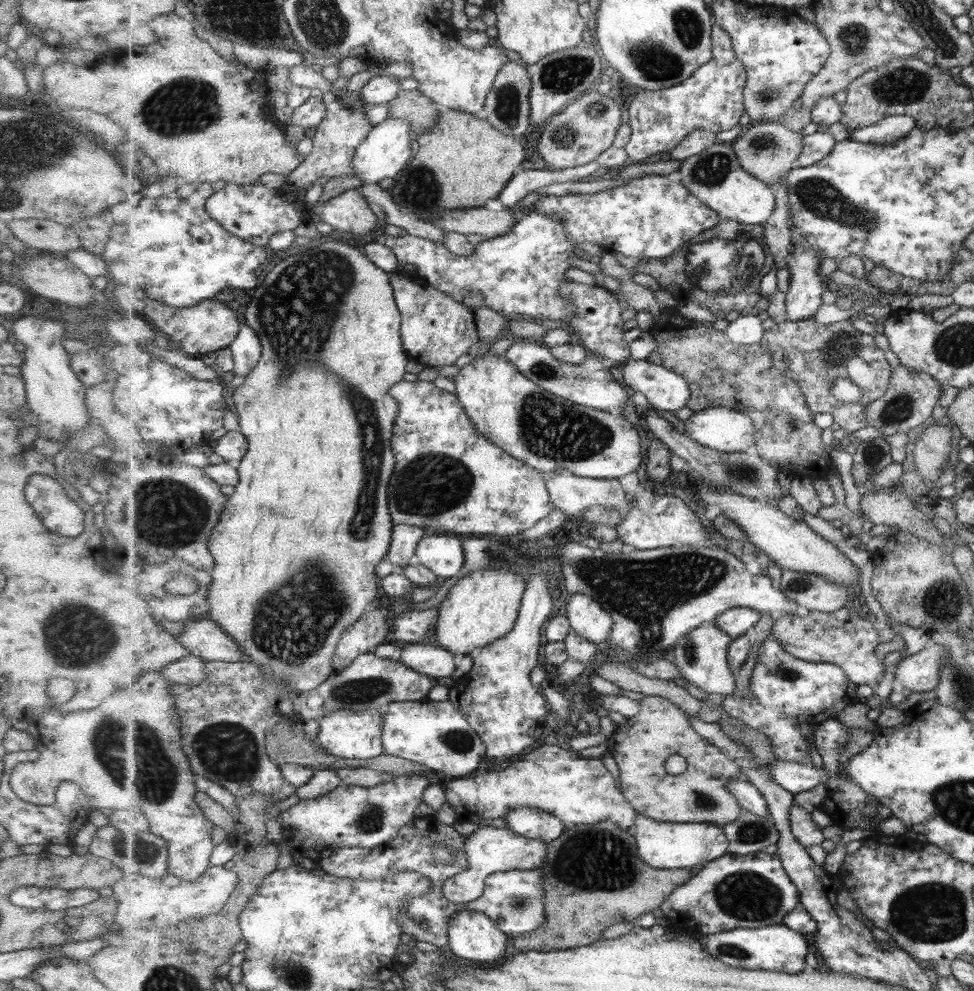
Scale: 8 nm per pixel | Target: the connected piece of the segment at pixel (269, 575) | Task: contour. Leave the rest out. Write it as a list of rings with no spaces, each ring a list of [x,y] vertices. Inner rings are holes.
[[[324,242],[301,254],[291,255],[291,258],[287,257],[287,260],[283,259],[276,265],[273,272],[266,276],[265,284],[255,290],[255,298],[244,314],[263,340],[263,356],[242,385],[229,394],[232,407],[240,419],[240,432],[249,439],[250,448],[238,464],[240,481],[235,487],[236,492],[229,497],[219,525],[210,537],[209,548],[215,555],[215,568],[211,572],[213,582],[209,584],[211,610],[208,618],[213,619],[217,626],[243,647],[251,662],[261,664],[267,672],[265,675],[289,682],[298,694],[319,687],[335,673],[332,661],[343,633],[366,614],[365,608],[377,598],[381,578],[377,573],[378,566],[387,558],[396,526],[390,513],[388,488],[389,480],[398,466],[391,440],[400,405],[390,390],[405,380],[411,357],[403,347],[402,316],[394,296],[392,275],[379,268],[366,255],[361,244]]]

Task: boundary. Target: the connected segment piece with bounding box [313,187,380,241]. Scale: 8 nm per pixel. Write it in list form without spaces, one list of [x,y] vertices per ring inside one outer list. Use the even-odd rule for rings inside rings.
[[[357,187],[346,190],[327,202],[317,203],[313,207],[313,213],[333,228],[351,232],[363,241],[371,238],[380,221]]]

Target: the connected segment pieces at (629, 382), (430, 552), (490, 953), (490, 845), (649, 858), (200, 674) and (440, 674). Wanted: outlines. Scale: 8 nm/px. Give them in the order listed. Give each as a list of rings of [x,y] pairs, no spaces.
[[[629,360],[622,365],[623,384],[647,398],[647,405],[662,411],[677,412],[688,407],[690,384],[678,372],[645,360]]]
[[[425,536],[419,542],[416,562],[431,569],[442,580],[457,576],[465,564],[462,536]]]
[[[463,910],[451,917],[447,952],[473,962],[497,962],[505,956],[509,938],[483,912]]]
[[[479,824],[473,834],[465,836],[465,853],[467,853],[467,861],[470,862],[469,872],[475,872],[475,876],[481,876],[483,880],[510,870],[542,869],[543,864],[546,864],[547,850],[547,843],[521,836],[509,827],[495,828],[495,826]]]
[[[637,813],[633,836],[639,848],[643,862],[663,870],[692,869],[705,866],[729,852],[730,840],[725,828],[711,823],[686,823],[656,821],[645,814]]]
[[[190,654],[179,661],[169,664],[160,673],[174,684],[197,686],[197,684],[205,682],[208,674],[206,672],[208,662],[205,659]]]
[[[406,644],[402,645],[399,662],[405,664],[412,670],[417,670],[423,675],[438,678],[447,678],[457,672],[457,661],[459,656],[455,656],[451,651],[433,644]]]

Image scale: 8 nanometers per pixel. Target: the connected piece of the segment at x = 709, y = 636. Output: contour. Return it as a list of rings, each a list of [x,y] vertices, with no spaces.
[[[714,623],[695,628],[694,631],[683,635],[683,638],[674,646],[674,662],[683,677],[699,689],[709,694],[733,694],[737,690],[737,684],[735,684],[737,674],[730,667],[728,648],[734,639]]]

